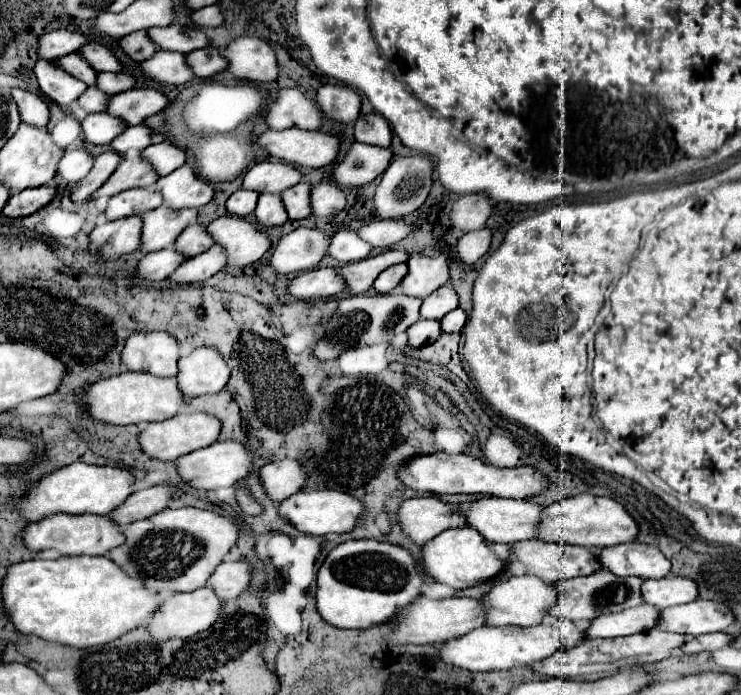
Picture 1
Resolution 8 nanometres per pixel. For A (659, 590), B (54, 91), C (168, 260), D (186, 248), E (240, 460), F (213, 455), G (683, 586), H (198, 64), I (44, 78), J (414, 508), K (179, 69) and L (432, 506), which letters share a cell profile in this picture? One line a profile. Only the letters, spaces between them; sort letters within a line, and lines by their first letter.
A G
B I
C
D
E F
H
J L
K

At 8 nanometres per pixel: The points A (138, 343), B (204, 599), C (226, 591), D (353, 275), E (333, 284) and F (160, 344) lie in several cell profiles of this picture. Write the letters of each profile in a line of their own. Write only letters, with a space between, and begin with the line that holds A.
A F
B
C
D
E

